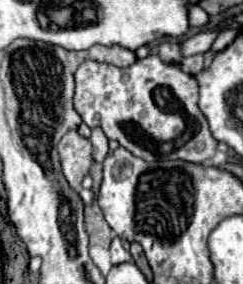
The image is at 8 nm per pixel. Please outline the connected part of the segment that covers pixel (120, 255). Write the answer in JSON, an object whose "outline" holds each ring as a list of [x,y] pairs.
{"outline":[[[115,237],[113,243],[111,243],[111,263],[121,265],[121,263],[127,263],[127,261],[131,261],[131,255],[129,255],[129,251],[123,249],[121,239]]]}

